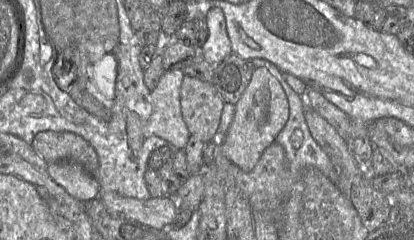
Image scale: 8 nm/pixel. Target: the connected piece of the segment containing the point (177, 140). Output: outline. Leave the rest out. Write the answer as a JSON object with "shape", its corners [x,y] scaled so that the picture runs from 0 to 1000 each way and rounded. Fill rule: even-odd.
{"shape":[[[437,292],[399,296],[377,367],[365,388],[365,479],[360,496],[343,517],[343,496],[326,467],[304,471],[304,521],[309,554],[309,600],[316,621],[336,621],[345,583],[360,567],[382,567],[406,592],[423,625],[444,625],[459,550],[442,500],[435,429],[435,375],[444,304]]]}

